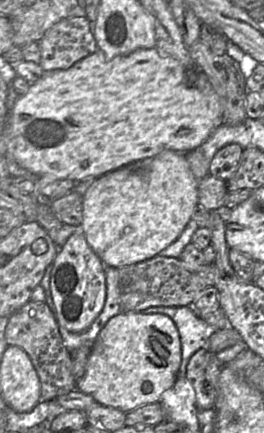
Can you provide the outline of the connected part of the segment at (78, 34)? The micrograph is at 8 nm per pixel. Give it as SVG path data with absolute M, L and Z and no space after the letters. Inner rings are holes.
M86 16L62 19L37 41L43 70L69 69L78 61L98 51L93 25Z

